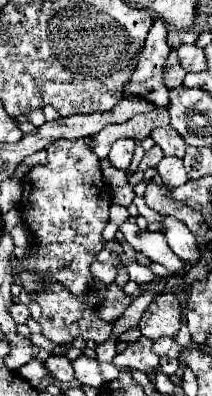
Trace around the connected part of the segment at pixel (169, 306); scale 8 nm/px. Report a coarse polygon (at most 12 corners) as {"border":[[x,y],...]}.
{"border":[[172,292],[148,304],[138,330],[152,342],[176,338],[182,304]]}

